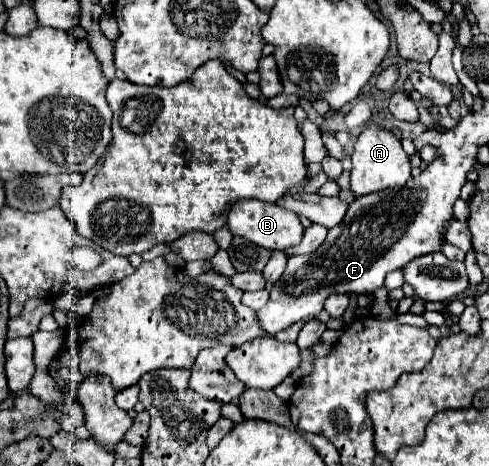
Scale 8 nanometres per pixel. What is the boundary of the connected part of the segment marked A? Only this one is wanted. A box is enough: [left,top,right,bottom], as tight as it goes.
[350,124,410,196]

